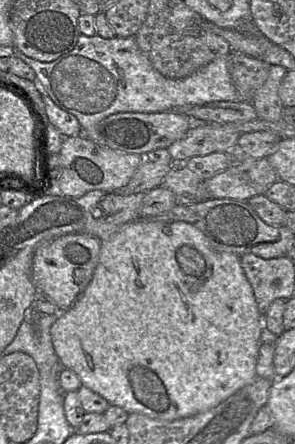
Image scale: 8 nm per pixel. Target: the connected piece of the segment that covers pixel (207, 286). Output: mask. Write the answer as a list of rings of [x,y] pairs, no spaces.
[[[138,218],[121,226],[108,239],[101,240],[98,263],[90,282],[74,304],[68,310],[61,311],[50,328],[50,335],[62,366],[75,372],[82,385],[102,396],[110,405],[121,407],[129,414],[140,413],[153,419],[172,421],[214,408],[258,377],[256,365],[263,328],[264,315],[259,312],[253,289],[241,267],[238,255],[215,250],[208,238],[188,222],[162,222]]]

